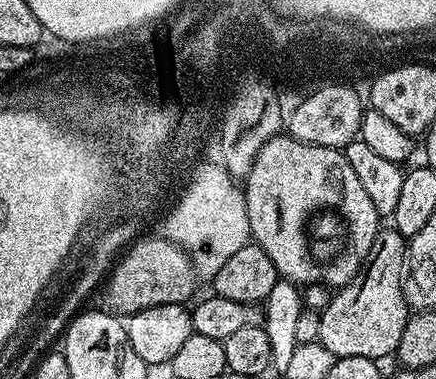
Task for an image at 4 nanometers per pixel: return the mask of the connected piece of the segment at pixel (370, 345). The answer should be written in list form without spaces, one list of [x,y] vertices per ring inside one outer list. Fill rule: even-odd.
[[[393,230],[379,231],[362,271],[349,284],[345,284],[344,287],[333,293],[330,298],[330,305],[320,313],[318,343],[325,346],[336,358],[347,356],[348,358],[368,358],[369,360],[381,361],[382,356],[393,357],[400,346],[400,334],[404,334],[406,320],[412,314],[412,309],[406,302],[404,287],[404,273],[407,268],[407,237],[401,236],[399,232]]]

